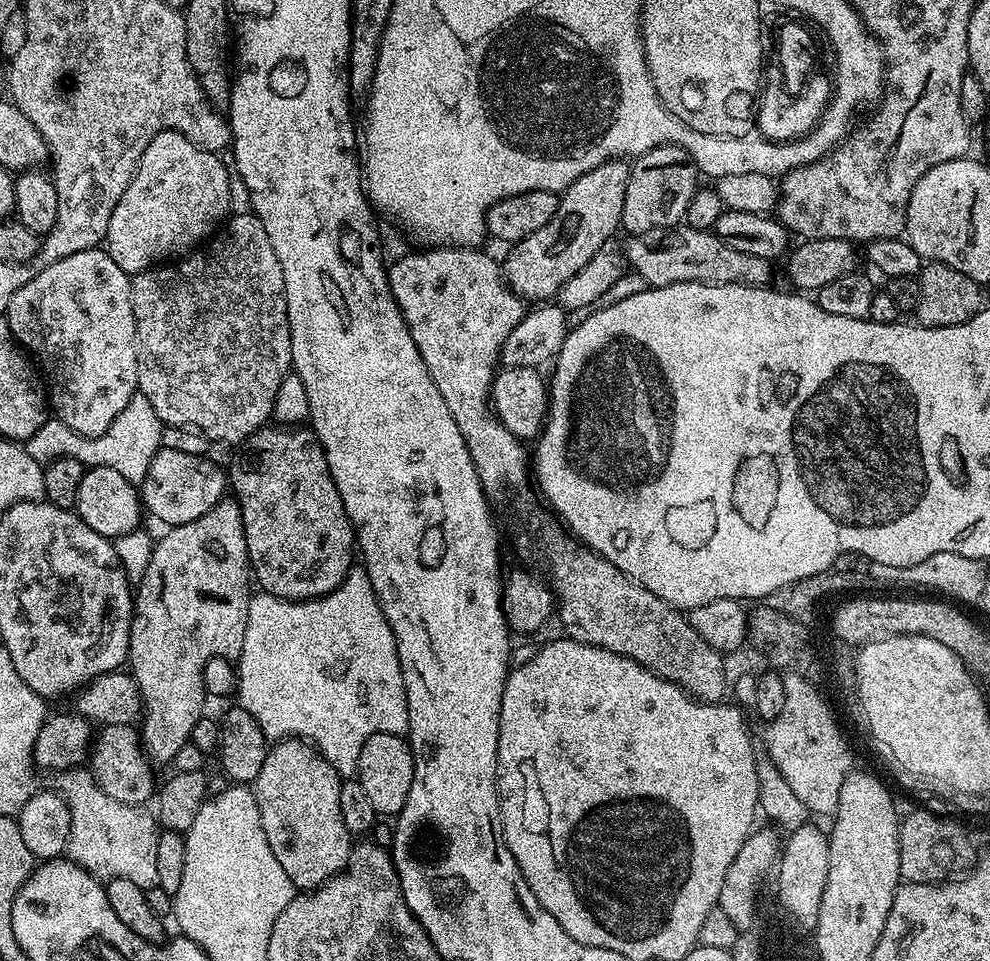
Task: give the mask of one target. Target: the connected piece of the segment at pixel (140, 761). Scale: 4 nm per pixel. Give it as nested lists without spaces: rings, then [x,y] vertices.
[[[105,724],[99,729],[90,748],[90,771],[110,798],[127,804],[147,805],[158,788],[158,780],[152,777],[152,770],[153,765],[141,744],[141,733],[133,725]]]

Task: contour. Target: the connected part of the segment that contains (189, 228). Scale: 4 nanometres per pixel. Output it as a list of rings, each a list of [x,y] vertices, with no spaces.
[[[171,130],[160,132],[152,139],[150,146],[146,146],[134,178],[130,186],[126,186],[126,194],[118,198],[118,206],[114,206],[114,214],[110,214],[106,251],[114,262],[118,262],[118,266],[122,266],[124,272],[145,272],[147,268],[183,257],[203,245],[225,223],[229,215],[228,207],[232,204],[233,177],[229,165],[227,168],[220,159],[217,153],[199,148],[181,132]]]

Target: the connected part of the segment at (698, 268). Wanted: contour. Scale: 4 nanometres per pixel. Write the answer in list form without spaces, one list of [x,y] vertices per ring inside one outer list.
[[[677,226],[659,228],[646,234],[627,237],[628,245],[622,248],[631,271],[641,275],[648,286],[661,288],[682,282],[699,284],[737,284],[763,288],[771,285],[773,261],[757,258],[755,254],[742,254],[716,236],[715,231],[703,228]]]

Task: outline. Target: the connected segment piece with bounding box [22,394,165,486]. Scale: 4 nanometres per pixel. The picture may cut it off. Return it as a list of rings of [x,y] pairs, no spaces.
[[[137,394],[126,406],[126,410],[122,410],[122,414],[118,414],[118,418],[114,418],[114,422],[110,422],[110,426],[102,434],[79,436],[77,432],[70,430],[70,426],[66,426],[60,420],[48,418],[45,419],[42,426],[38,426],[38,430],[34,430],[34,434],[30,434],[28,440],[23,441],[22,447],[26,450],[26,454],[30,454],[30,458],[34,458],[34,462],[38,462],[42,466],[63,456],[78,458],[78,462],[82,462],[88,468],[110,466],[110,470],[118,470],[118,474],[122,474],[122,478],[126,478],[126,482],[140,486],[143,485],[146,474],[150,470],[150,462],[154,458],[154,454],[162,446],[160,439],[164,430],[165,425],[158,418],[154,406],[150,406],[150,398]]]

